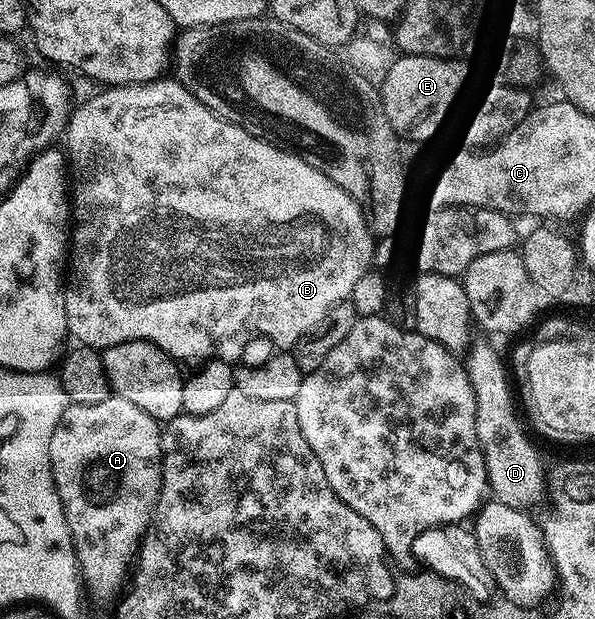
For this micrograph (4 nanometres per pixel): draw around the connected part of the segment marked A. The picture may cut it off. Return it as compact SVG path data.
M110 394L103 402L95 402L95 406L86 404L70 404L63 410L63 418L59 418L59 426L55 426L55 434L51 434L51 466L53 477L59 498L63 502L65 517L69 523L69 529L73 535L73 548L77 552L77 563L81 569L86 583L101 592L109 592L112 588L120 589L126 579L129 565L136 555L141 542L141 537L149 529L149 523L153 520L153 512L157 508L157 502L161 494L161 434L162 425L151 414L139 410L139 406L127 402L127 398Z

